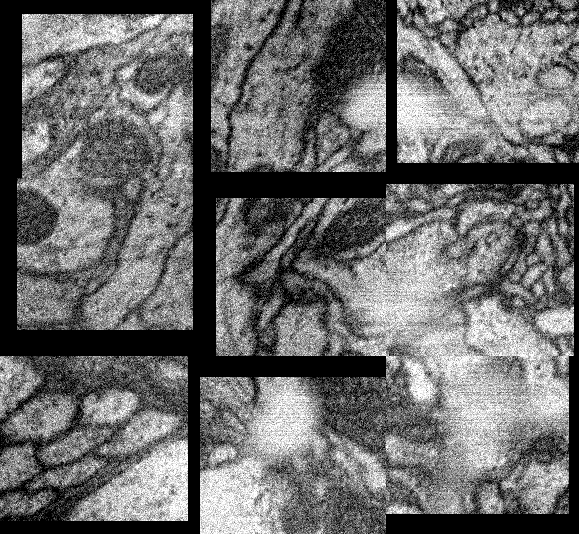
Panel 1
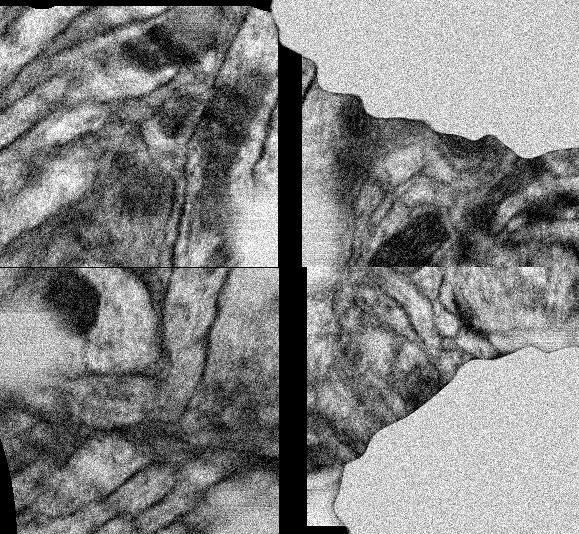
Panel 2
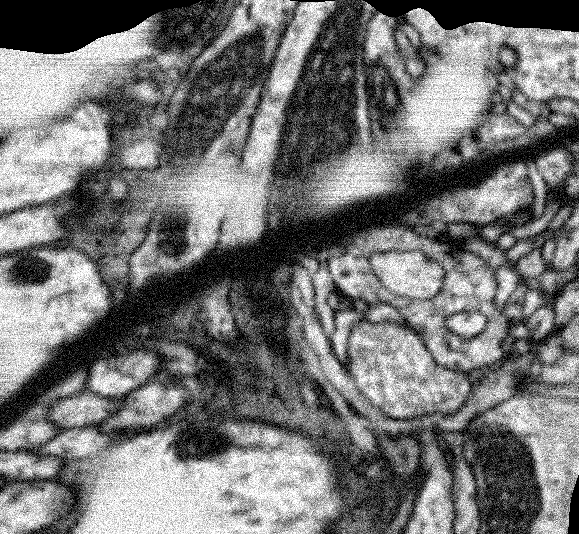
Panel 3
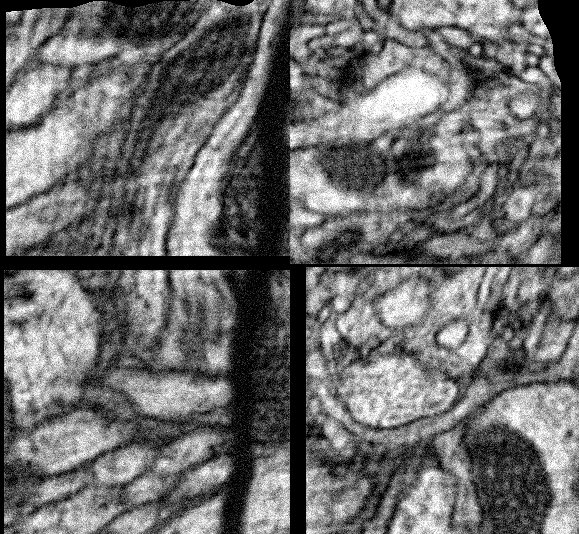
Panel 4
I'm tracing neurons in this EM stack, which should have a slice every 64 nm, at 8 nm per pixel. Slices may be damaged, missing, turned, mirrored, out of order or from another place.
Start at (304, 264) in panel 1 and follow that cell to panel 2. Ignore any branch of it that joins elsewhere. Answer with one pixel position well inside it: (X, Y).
(405, 292)

